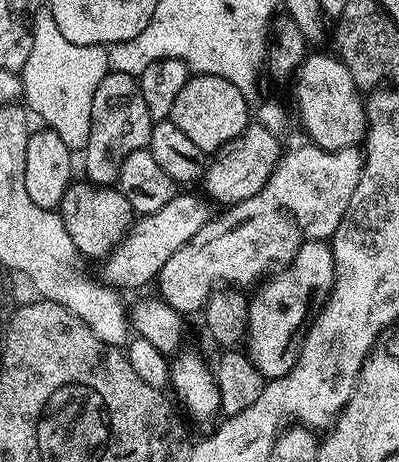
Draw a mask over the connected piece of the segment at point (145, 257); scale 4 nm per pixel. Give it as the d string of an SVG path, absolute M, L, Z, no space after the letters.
M178 194L166 202L162 210L141 215L121 238L119 246L112 249L111 255L103 261L104 276L108 279L105 281L117 290L140 288L151 280L153 283L159 277L162 266L166 266L170 254L174 254L174 250L182 250L182 246L186 246L186 242L190 242L190 238L194 238L202 226L206 226L210 218L209 205L201 200Z

